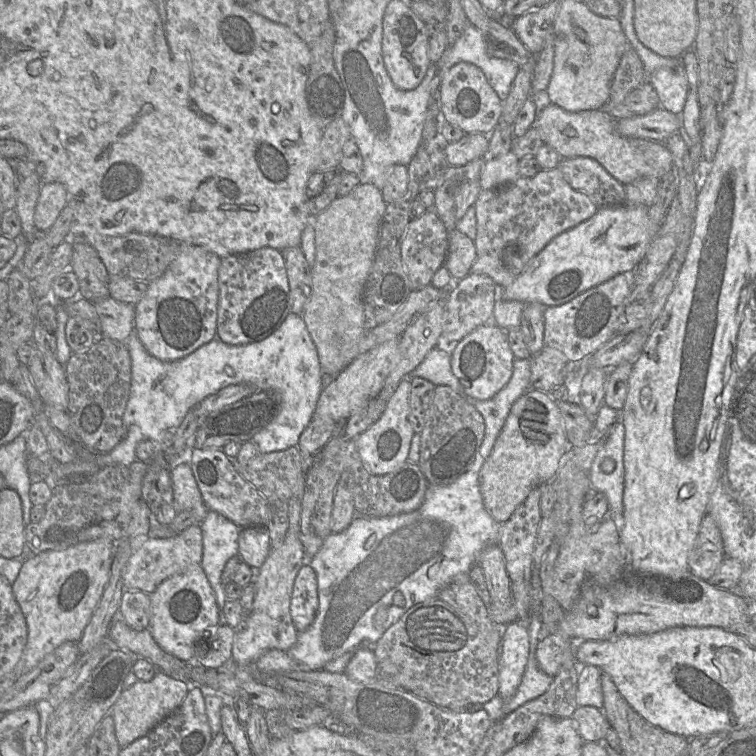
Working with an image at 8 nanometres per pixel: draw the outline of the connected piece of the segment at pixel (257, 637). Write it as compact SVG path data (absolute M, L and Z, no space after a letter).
M287 535L283 543L272 549L264 564L254 573L255 598L246 627L236 630L232 646L232 661L237 664L255 663L269 649L290 651L298 639L290 615L293 585L300 568L306 564L302 543L298 535Z

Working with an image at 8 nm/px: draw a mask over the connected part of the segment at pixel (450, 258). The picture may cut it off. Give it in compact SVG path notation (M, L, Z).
M458 230L448 232L448 252L444 266L454 281L460 280L471 273L476 259L475 242Z

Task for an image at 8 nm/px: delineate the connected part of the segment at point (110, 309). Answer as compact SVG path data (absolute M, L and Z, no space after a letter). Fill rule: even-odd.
M110 297L92 303L99 316L101 337L125 342L135 329L135 305Z

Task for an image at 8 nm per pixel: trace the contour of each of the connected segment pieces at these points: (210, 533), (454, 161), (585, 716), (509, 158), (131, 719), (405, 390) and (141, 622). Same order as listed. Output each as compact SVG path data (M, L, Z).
M208 511L200 524L203 555L200 566L215 593L219 609L219 623L226 624L223 608L227 602L221 576L227 561L239 555L241 528L215 511Z
M466 133L460 140L444 146L446 160L451 166L463 166L469 162L488 157L489 140L482 133Z
M578 706L572 719L585 742L603 742L612 728L603 711L595 707Z
M512 150L497 158L487 158L481 173L482 190L495 189L522 177L519 161Z
M157 671L152 680L148 682L138 680L131 687L123 690L110 712L119 746L127 747L148 734L159 722L181 705L192 686L196 686L196 684L183 682L162 671Z
M405 378L399 382L378 421L355 439L361 461L373 475L389 474L408 462L411 440L415 434L408 420L410 380Z
M125 591L122 595L120 609L115 619L123 620L136 631L149 629L150 625L150 596L141 591Z

